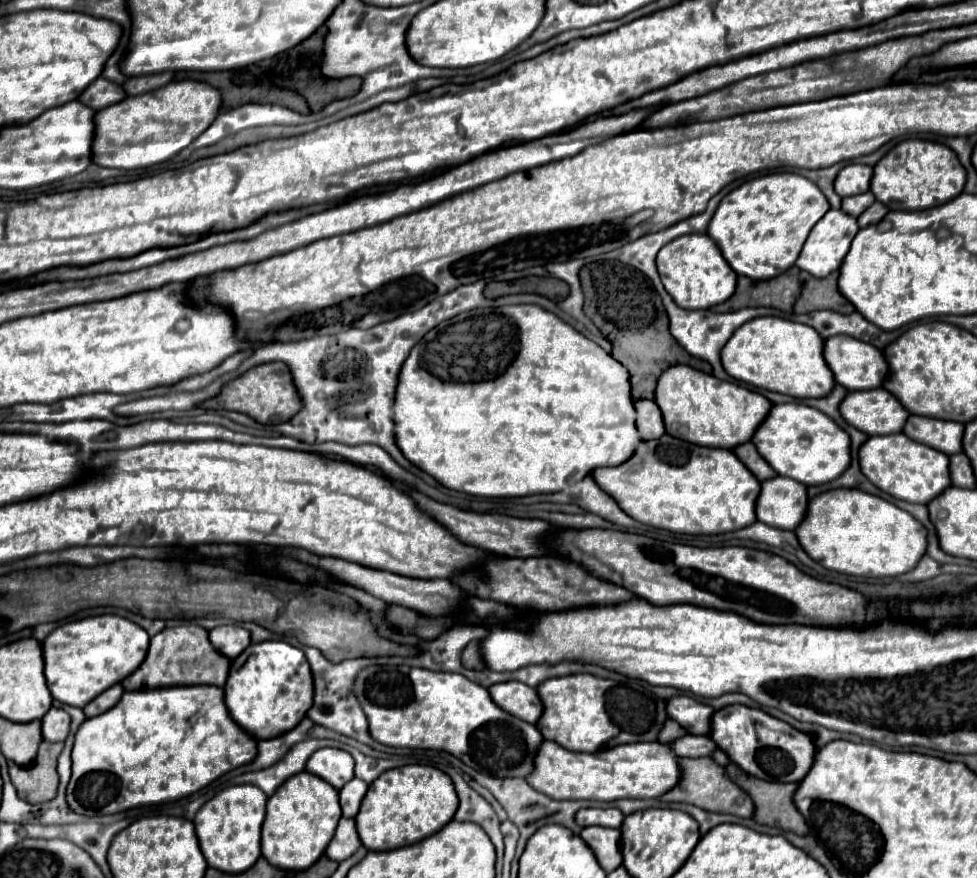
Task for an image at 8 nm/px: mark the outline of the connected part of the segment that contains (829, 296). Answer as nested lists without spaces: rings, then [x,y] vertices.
[[[802,271],[800,281],[802,281],[802,293],[800,299],[794,305],[794,313],[812,313],[816,309],[832,309],[838,313],[854,313],[854,305],[838,291],[836,285],[838,271],[834,271],[830,277],[816,279],[810,273]]]

